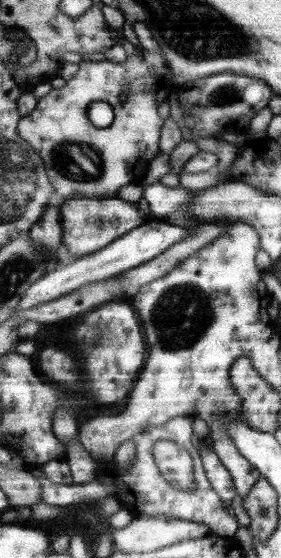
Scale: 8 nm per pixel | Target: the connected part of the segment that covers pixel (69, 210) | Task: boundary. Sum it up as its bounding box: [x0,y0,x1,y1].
[61,198,145,260]

